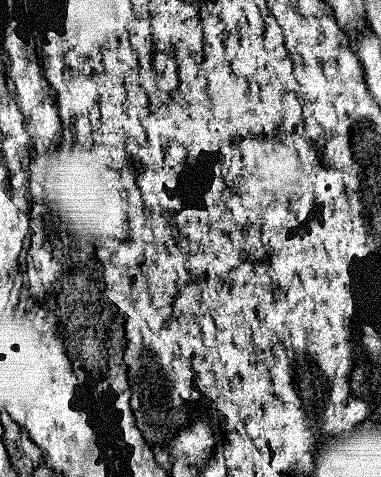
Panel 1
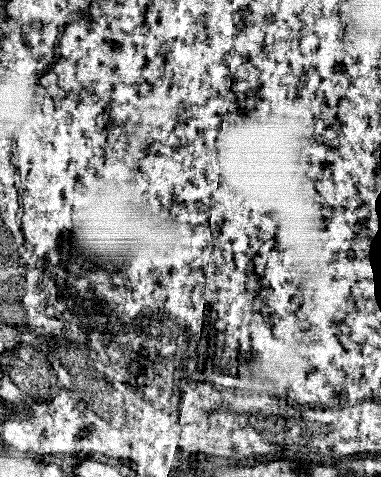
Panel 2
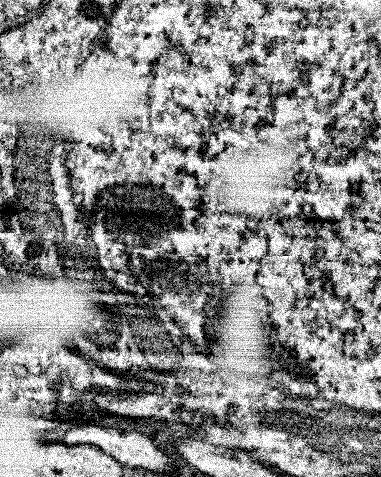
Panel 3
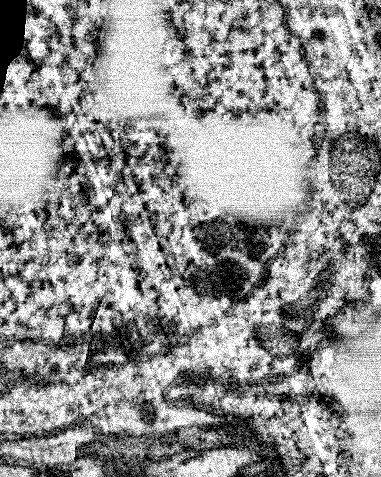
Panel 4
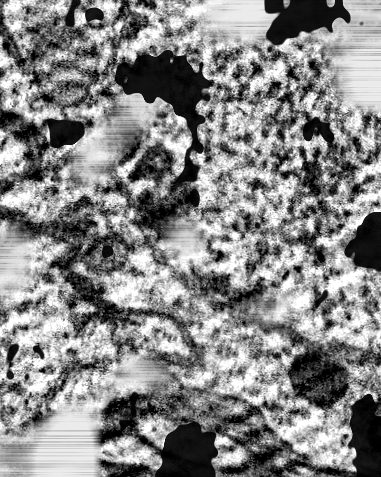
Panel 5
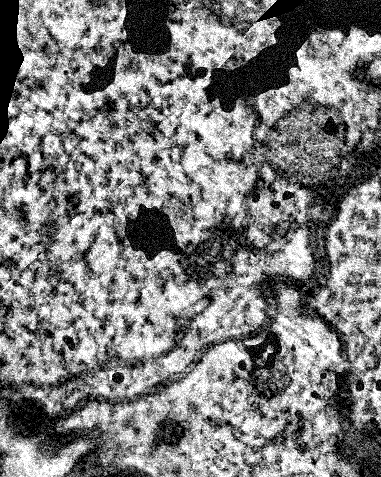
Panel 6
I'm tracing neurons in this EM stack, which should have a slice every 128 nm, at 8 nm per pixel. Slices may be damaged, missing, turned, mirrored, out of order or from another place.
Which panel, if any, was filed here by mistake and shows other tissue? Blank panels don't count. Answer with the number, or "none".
1

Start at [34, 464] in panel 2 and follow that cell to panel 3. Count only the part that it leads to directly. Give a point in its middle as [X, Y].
[130, 449]

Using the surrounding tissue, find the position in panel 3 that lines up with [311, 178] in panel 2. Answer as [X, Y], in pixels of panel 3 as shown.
[350, 189]

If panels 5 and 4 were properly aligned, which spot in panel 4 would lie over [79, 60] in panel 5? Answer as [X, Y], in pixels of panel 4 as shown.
[339, 145]

